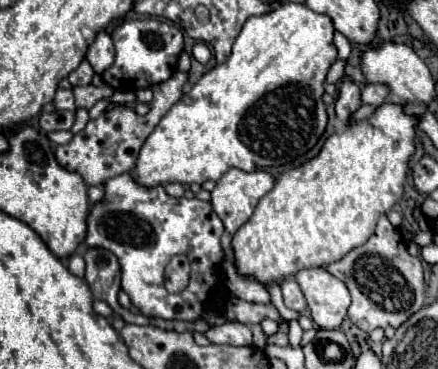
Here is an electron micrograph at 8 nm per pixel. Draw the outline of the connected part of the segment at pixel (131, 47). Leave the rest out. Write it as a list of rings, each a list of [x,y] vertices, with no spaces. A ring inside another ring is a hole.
[[[154,17],[130,19],[120,23],[112,31],[112,41],[116,47],[116,59],[102,73],[102,79],[116,91],[136,91],[166,81],[176,71],[176,59],[184,49],[182,33],[174,25]]]

